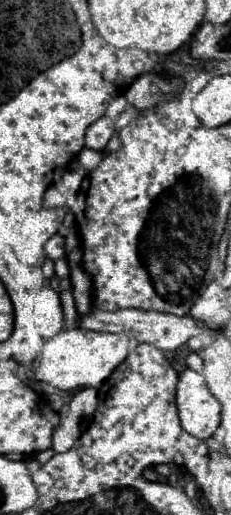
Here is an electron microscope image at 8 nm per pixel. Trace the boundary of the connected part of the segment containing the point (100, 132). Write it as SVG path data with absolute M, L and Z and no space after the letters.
M102 116L94 124L88 126L86 146L94 148L94 150L104 150L106 144L108 144L108 140L112 138L112 134L114 134L114 122L112 122L112 118Z

